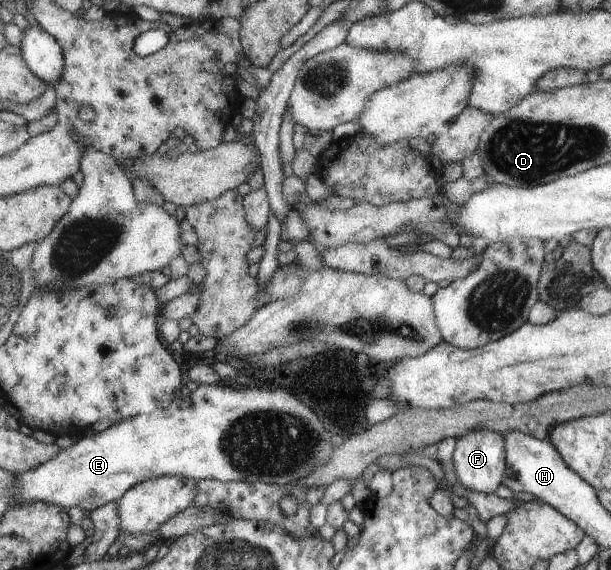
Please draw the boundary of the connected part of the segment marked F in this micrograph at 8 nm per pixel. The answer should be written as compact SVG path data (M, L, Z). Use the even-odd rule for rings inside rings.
M486 429L466 432L455 441L452 463L454 465L456 480L462 483L466 489L476 493L492 494L501 484L506 470L506 452L502 445L502 437L499 432Z

